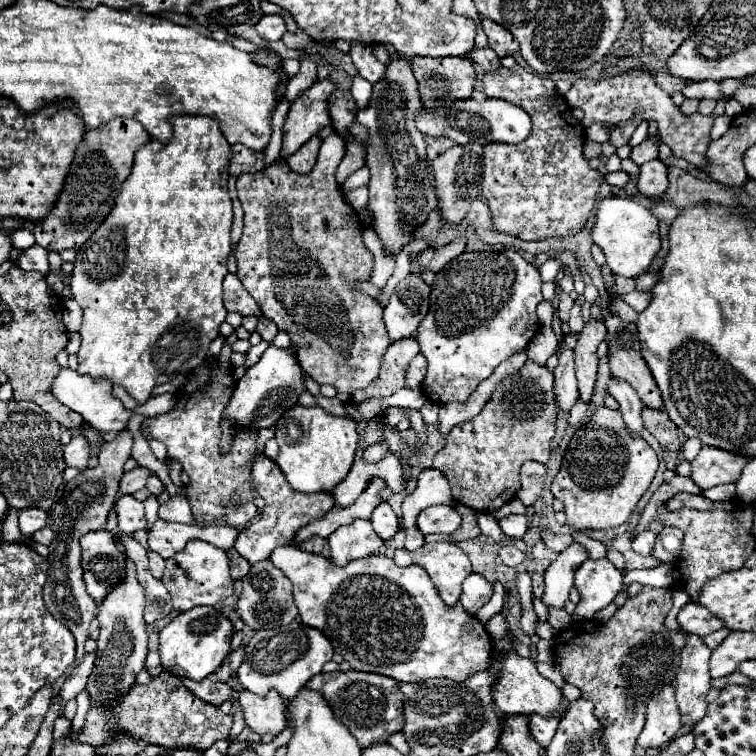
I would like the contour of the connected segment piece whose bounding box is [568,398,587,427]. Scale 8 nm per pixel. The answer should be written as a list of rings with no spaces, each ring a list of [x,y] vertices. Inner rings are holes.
[[[579,398],[577,404],[575,404],[570,412],[568,427],[572,427],[579,423],[586,416],[586,411],[587,405]]]

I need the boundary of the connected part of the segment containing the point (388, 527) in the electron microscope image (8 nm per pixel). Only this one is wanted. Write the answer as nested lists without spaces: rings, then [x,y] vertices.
[[[381,502],[381,504],[375,508],[375,512],[373,512],[373,516],[371,516],[371,524],[373,524],[375,532],[377,532],[383,540],[393,538],[395,532],[397,532],[397,516],[395,516],[395,512],[391,510],[391,506],[389,506],[387,502]]]

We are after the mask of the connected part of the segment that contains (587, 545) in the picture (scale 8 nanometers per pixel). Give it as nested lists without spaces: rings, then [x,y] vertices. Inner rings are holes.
[[[575,532],[575,534],[573,534],[573,538],[575,538],[575,542],[579,542],[579,544],[587,550],[587,554],[589,554],[589,558],[591,558],[591,560],[607,558],[607,548],[605,548],[605,544],[603,544],[603,542],[593,540],[593,538],[587,538],[583,532]]]

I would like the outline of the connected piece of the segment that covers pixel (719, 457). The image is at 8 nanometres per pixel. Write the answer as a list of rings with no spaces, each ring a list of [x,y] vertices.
[[[703,446],[697,458],[691,462],[691,478],[703,490],[719,484],[737,482],[747,462],[749,458],[745,458],[743,454],[727,452],[715,446]]]

